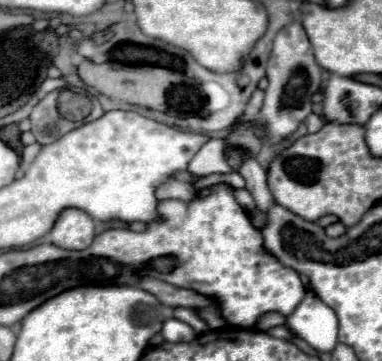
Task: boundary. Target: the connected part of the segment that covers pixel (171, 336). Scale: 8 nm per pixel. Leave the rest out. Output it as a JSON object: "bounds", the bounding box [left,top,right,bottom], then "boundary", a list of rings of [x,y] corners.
{"bounds":[161,318,197,342],"boundary":[[[169,318],[169,320],[163,322],[161,336],[167,342],[191,342],[191,340],[195,340],[197,334],[189,324],[185,324],[185,322],[177,320],[177,318]]]}

